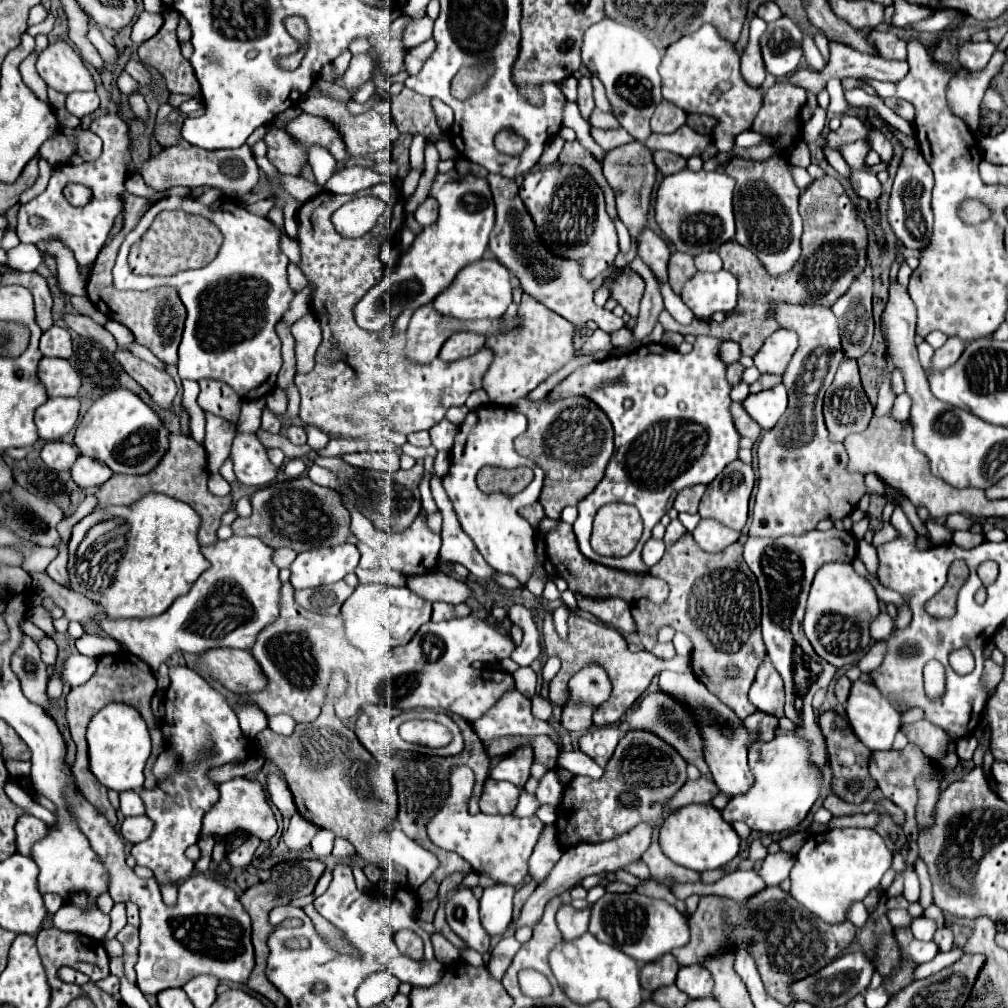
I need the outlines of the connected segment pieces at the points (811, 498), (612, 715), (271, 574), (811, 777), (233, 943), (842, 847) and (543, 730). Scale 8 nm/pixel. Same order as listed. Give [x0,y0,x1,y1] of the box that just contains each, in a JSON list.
[[748,302,866,538],[542,614,690,726],[100,536,280,670],[722,734,822,834],[64,786,254,992],[790,828,892,924],[477,688,562,752]]

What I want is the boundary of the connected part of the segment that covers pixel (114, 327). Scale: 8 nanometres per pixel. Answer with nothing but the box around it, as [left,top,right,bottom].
[106,320,134,350]

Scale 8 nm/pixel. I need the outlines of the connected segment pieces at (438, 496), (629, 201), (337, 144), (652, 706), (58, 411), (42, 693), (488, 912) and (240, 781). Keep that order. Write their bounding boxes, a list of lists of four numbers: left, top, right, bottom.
[[424,456,494,580],[602,142,656,240],[286,112,346,162],[620,692,710,778],[34,398,80,440],[12,636,52,712],[480,884,516,936],[200,778,276,840]]

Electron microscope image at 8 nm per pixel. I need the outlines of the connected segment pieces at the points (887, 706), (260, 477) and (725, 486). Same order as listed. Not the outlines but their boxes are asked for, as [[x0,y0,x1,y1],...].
[[846,680,900,750],[230,434,278,486],[698,462,754,530]]

